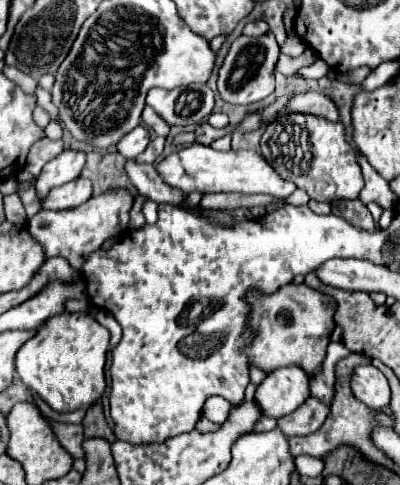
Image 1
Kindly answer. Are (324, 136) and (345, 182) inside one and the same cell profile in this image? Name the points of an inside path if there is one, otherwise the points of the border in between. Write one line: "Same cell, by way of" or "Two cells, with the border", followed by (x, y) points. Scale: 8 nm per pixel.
Same cell, by way of (335, 158)

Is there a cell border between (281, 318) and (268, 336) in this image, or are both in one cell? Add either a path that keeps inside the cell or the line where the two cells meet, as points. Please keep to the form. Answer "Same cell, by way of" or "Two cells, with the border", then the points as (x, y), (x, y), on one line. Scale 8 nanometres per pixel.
Same cell, by way of (271, 338)

